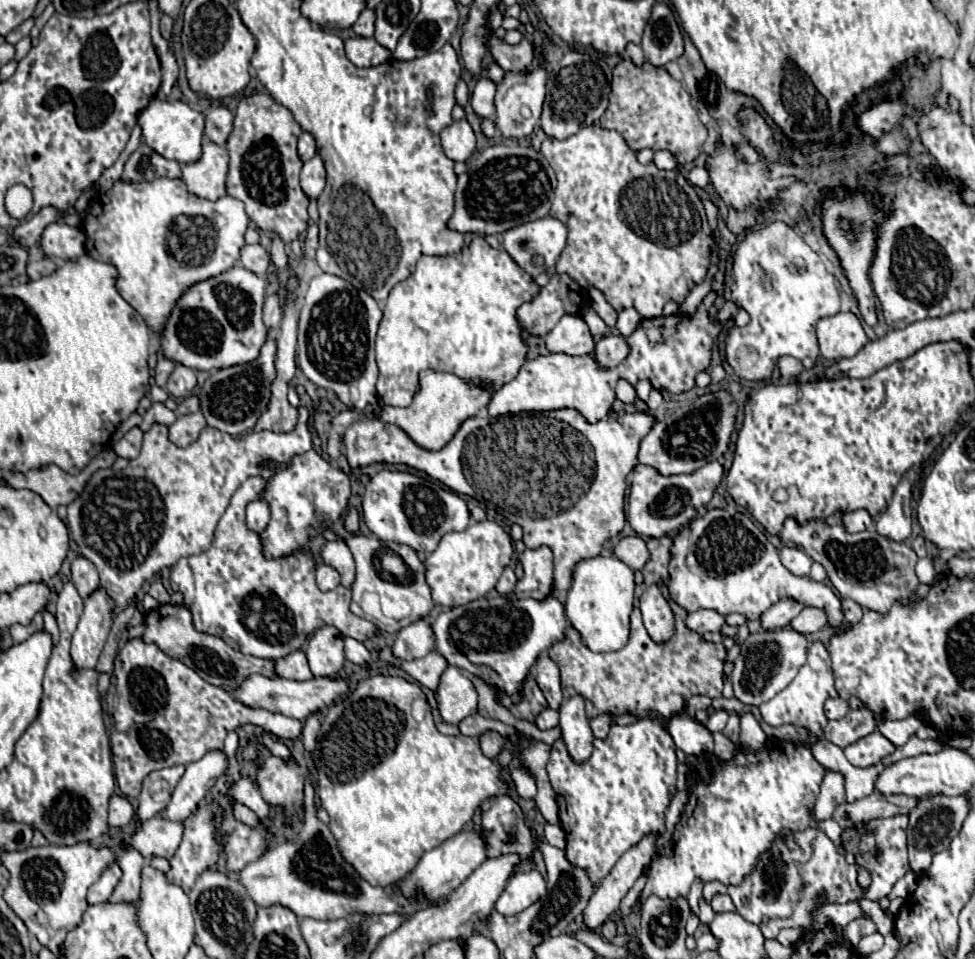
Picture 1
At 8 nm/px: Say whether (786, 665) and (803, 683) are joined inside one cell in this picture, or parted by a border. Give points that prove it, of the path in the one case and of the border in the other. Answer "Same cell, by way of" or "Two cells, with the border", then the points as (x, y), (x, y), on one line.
Two cells, with the border (759, 708), (764, 702), (768, 702), (768, 700), (771, 700), (776, 694), (784, 690), (796, 677), (798, 670), (804, 665), (809, 644)

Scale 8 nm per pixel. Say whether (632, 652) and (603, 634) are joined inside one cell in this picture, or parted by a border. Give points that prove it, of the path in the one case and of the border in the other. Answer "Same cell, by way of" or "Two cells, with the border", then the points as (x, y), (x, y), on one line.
Two cells, with the border (568, 624), (572, 625), (582, 635), (584, 644), (591, 651), (608, 653), (620, 650), (629, 640), (630, 614), (633, 612), (634, 600)

